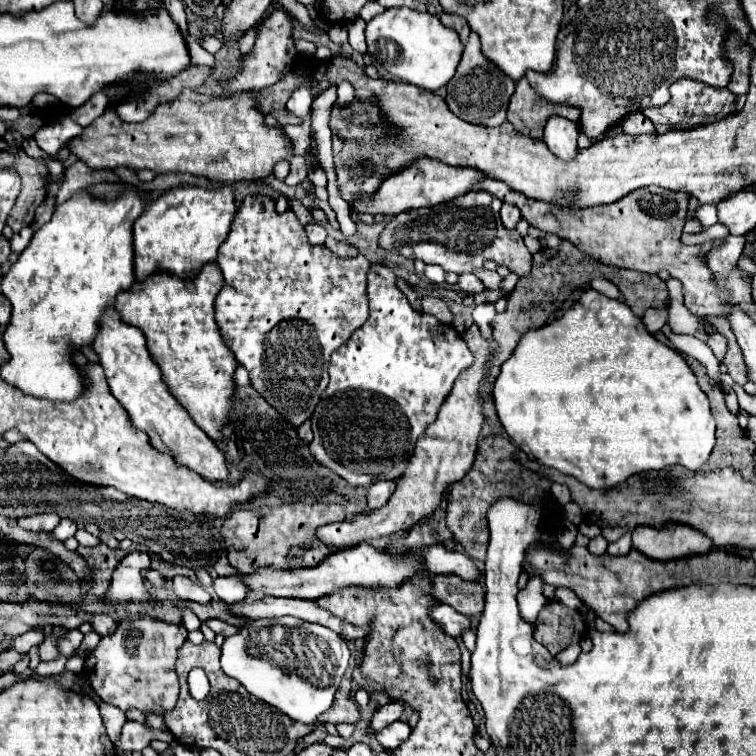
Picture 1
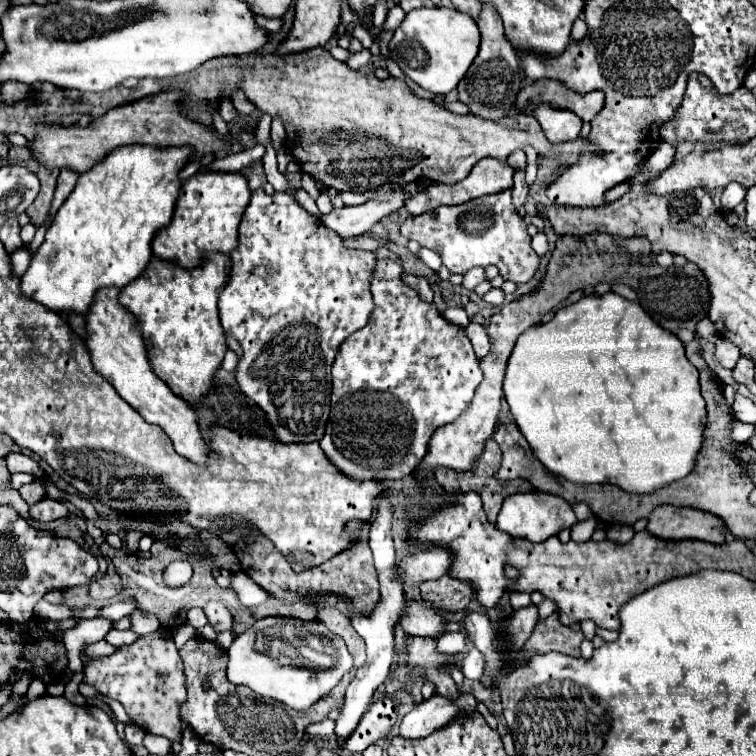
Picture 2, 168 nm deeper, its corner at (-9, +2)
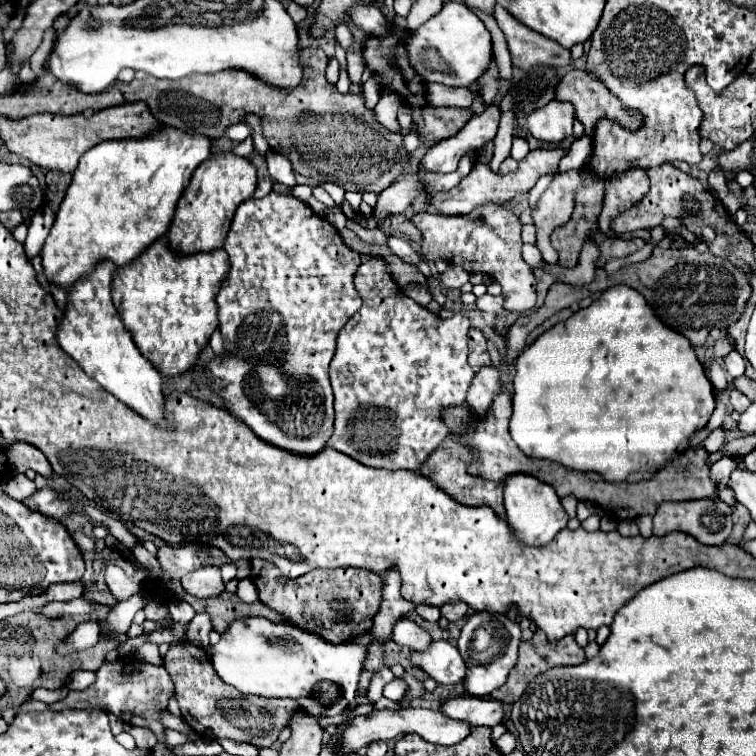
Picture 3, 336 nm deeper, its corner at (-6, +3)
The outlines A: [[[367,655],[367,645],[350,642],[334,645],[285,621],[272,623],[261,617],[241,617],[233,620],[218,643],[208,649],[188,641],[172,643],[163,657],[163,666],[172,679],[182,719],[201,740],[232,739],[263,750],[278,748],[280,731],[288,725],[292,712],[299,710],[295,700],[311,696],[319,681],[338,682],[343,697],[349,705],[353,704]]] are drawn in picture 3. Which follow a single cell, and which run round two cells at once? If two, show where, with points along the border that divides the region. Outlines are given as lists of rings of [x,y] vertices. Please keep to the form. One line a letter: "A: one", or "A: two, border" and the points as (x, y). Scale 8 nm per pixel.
A: two, border (208, 649), (206, 653), (213, 670), (225, 683), (247, 694), (289, 697), (294, 700)

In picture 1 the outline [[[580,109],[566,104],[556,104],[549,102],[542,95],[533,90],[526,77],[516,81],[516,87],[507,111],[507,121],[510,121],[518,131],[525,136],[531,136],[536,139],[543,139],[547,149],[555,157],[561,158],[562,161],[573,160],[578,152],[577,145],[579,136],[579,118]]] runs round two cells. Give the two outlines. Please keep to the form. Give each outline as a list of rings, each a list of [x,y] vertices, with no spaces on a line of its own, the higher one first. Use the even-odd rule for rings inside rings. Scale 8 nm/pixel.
[[[526,77],[516,81],[516,87],[507,111],[510,121],[525,136],[543,139],[543,128],[547,118],[563,116],[567,120],[579,123],[580,109],[566,104],[549,102],[533,90]]]
[[[563,116],[547,118],[543,128],[543,141],[547,149],[562,161],[573,160],[578,152],[579,123],[572,122]]]

